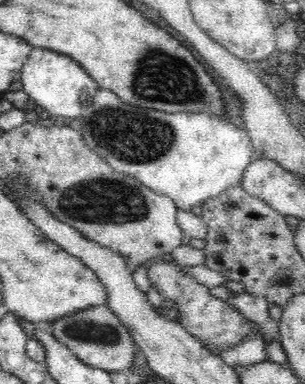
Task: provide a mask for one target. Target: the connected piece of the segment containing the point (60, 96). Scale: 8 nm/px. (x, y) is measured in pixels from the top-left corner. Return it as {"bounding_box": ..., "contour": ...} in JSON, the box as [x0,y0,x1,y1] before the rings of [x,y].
{"bounding_box":[20,48,99,120],"contour":[[[41,48],[31,49],[29,58],[24,62],[20,81],[31,105],[46,110],[52,118],[68,118],[66,120],[77,119],[82,112],[80,99],[99,89],[93,77],[76,60],[60,52]]]}

